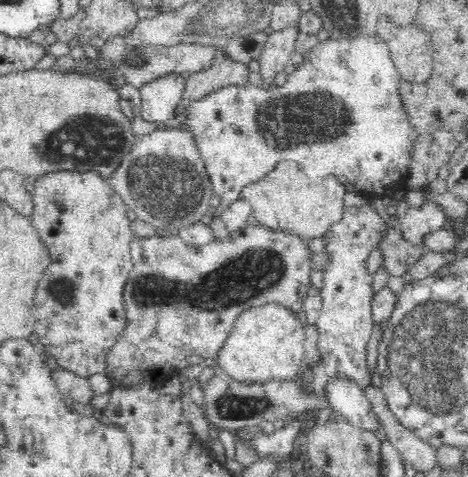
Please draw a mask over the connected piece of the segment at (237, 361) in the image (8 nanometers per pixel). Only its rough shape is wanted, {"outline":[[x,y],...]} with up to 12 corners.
{"outline":[[244,308],[217,353],[236,380],[293,382],[304,318]]}

